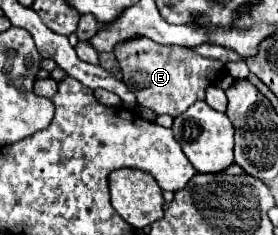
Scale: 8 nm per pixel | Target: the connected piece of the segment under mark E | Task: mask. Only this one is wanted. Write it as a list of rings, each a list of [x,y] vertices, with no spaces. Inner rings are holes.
[[[132,39],[132,43],[120,43],[114,55],[120,63],[122,81],[136,95],[138,105],[154,111],[156,115],[182,115],[192,103],[204,101],[206,89],[226,73],[226,63],[220,59],[202,57],[194,49],[178,45],[158,45],[150,39]]]

